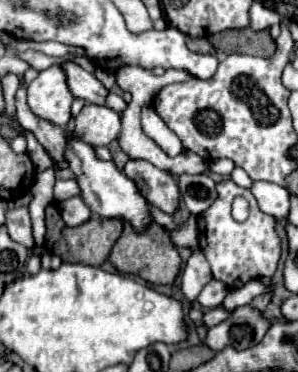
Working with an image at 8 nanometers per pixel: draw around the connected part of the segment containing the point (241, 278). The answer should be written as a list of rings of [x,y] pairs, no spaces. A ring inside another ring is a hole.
[[[233,180],[217,182],[215,202],[197,216],[199,228],[199,246],[211,266],[213,278],[221,280],[229,290],[243,288],[249,280],[271,276],[277,270],[281,258],[281,238],[277,234],[277,218],[259,210],[253,194],[247,188],[237,186]],[[237,196],[243,196],[249,202],[249,218],[237,222],[231,216],[231,204]]]

